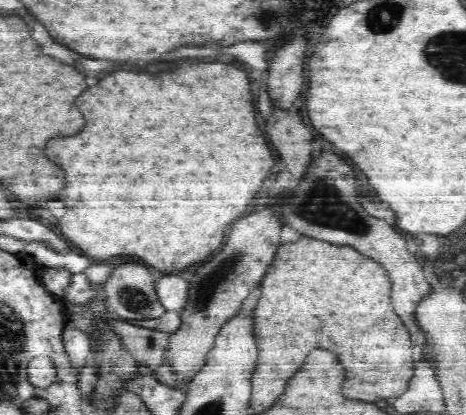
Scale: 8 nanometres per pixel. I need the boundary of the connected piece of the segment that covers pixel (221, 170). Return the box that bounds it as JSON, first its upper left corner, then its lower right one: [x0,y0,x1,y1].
[45,61,273,271]

